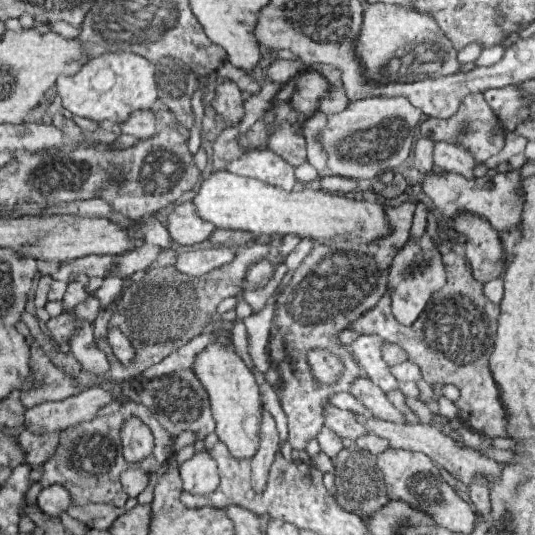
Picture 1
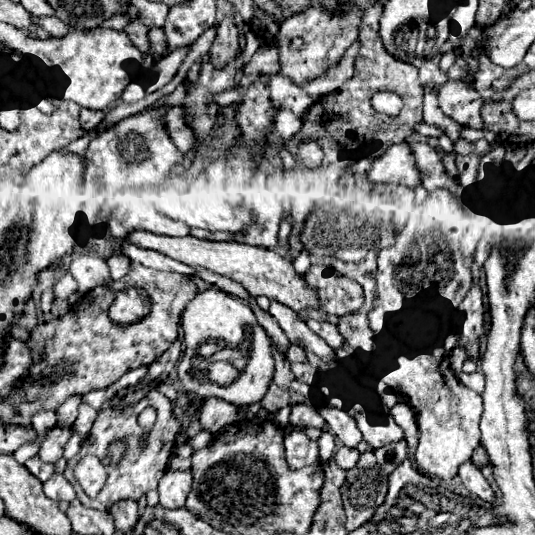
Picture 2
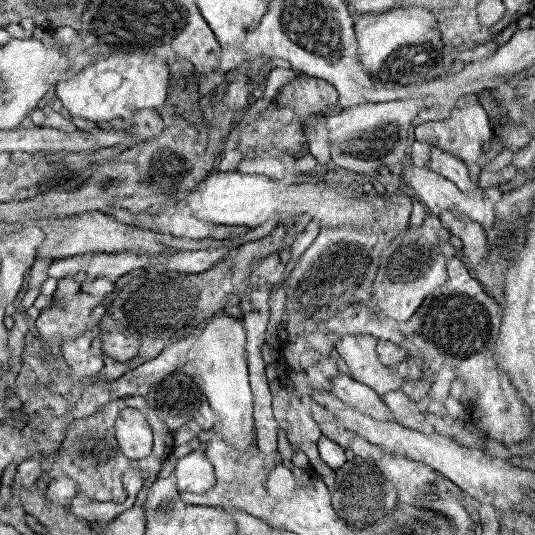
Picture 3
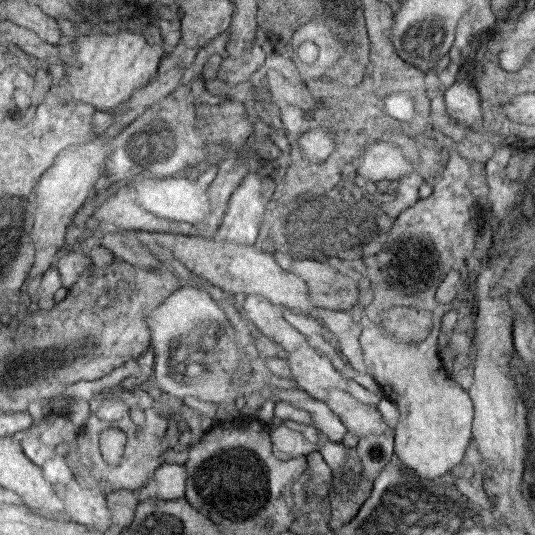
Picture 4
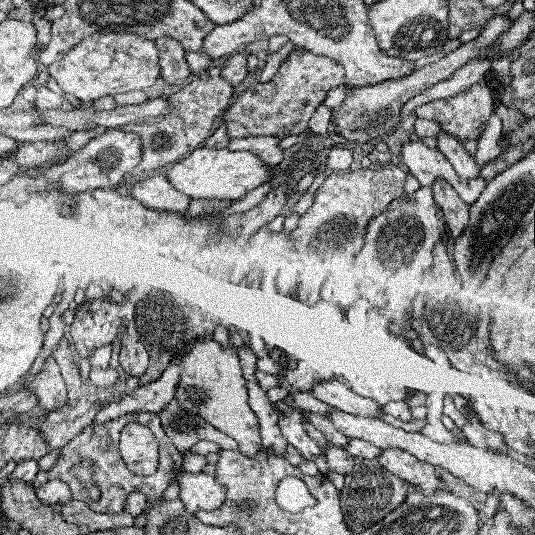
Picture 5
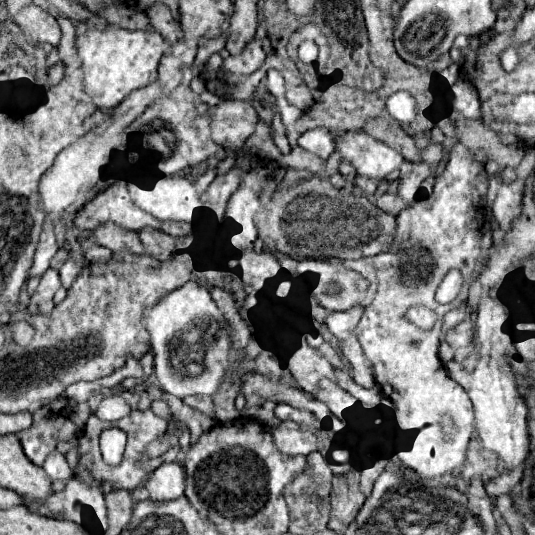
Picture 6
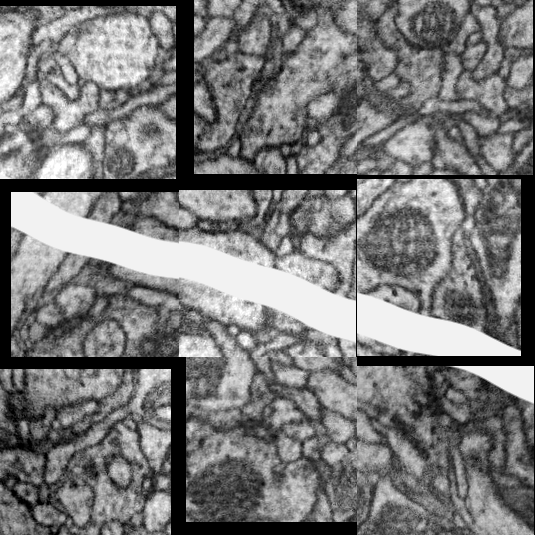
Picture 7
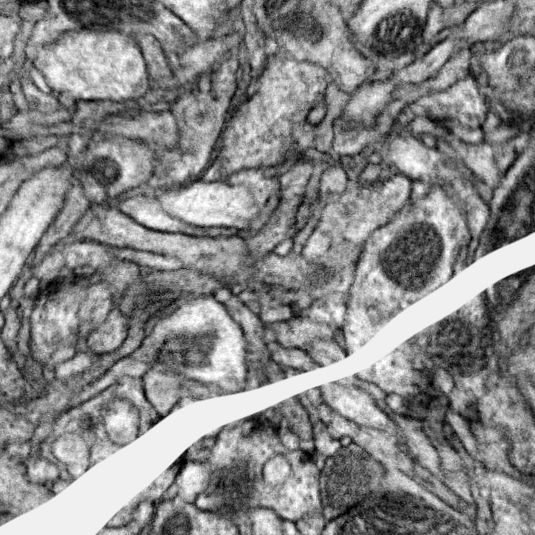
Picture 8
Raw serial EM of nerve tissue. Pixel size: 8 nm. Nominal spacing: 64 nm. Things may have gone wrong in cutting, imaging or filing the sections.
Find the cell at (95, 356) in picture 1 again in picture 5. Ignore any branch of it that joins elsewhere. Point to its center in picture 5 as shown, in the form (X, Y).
(107, 378)

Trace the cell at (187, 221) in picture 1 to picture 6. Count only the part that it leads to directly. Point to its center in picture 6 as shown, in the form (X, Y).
(114, 205)

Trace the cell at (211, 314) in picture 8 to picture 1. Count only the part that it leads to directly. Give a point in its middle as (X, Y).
(233, 393)

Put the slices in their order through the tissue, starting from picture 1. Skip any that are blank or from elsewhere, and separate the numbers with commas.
1, 3, 5, 8, 7, 2, 4, 6

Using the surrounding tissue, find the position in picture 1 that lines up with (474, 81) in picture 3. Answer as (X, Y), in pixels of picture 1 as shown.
(481, 82)

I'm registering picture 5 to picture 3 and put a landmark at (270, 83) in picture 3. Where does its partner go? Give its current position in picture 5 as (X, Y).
(269, 65)

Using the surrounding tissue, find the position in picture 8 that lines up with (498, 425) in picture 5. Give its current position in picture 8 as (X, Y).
(500, 440)

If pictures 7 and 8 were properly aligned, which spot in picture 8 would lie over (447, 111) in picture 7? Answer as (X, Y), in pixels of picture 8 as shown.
(427, 118)

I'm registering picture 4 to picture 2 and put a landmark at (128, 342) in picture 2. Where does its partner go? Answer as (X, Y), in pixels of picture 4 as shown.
(108, 340)

